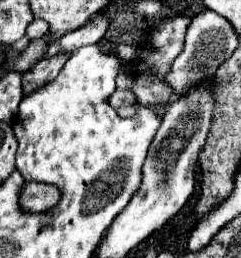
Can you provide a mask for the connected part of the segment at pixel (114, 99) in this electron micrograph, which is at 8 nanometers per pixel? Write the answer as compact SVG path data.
M116 90L112 96L110 96L110 104L114 108L122 108L122 106L136 106L138 100L134 98L134 92L132 90Z

